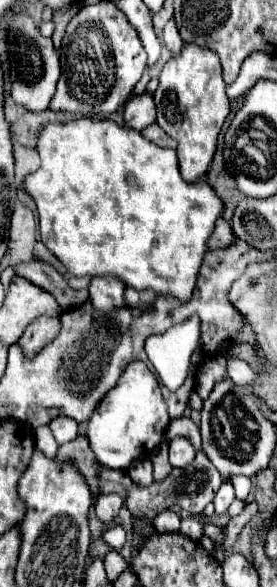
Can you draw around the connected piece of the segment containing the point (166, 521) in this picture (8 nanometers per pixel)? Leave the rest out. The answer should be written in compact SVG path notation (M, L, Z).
M166 510L156 514L156 530L160 534L170 534L170 532L178 532L180 530L180 518L176 512Z

